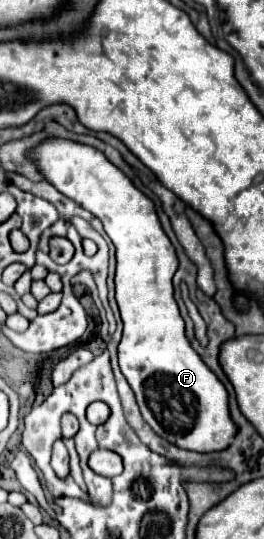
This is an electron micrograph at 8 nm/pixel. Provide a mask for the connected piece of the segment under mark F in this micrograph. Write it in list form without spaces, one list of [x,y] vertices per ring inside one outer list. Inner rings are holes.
[[[47,139],[31,151],[31,157],[57,191],[101,219],[117,249],[115,297],[125,325],[119,343],[119,367],[135,393],[143,419],[175,447],[197,453],[227,449],[237,435],[237,425],[229,413],[229,393],[185,337],[185,321],[179,315],[171,285],[179,261],[161,229],[153,201],[89,145]]]

